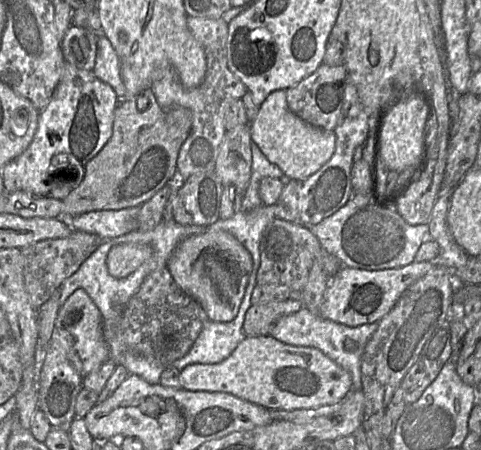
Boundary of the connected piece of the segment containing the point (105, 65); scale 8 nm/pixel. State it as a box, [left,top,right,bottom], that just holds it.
[93,33,126,100]

